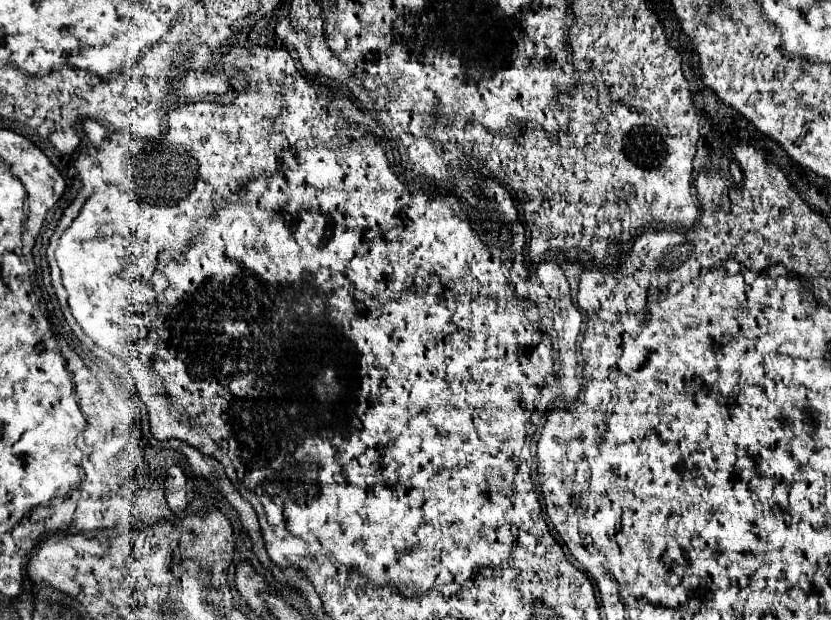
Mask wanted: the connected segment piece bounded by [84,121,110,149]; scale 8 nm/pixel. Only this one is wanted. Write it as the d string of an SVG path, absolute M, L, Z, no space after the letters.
M84 121L84 133L88 135L92 147L100 149L102 145L106 145L110 139L102 139L102 125L96 121Z

